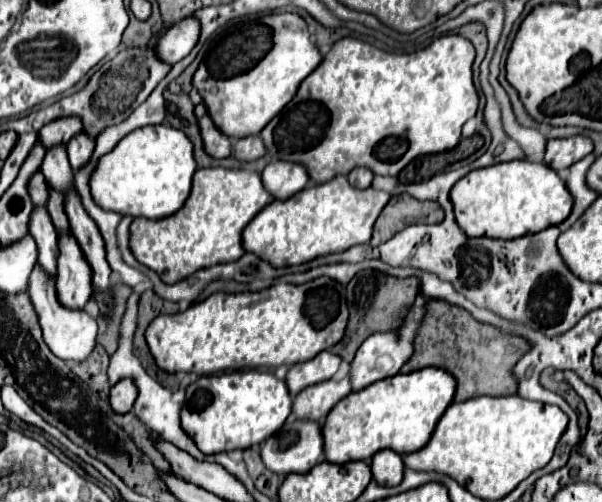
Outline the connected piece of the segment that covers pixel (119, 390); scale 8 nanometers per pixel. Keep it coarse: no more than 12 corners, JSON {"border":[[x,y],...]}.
{"border":[[121,380],[111,388],[111,408],[125,414],[133,408],[137,386]]}

